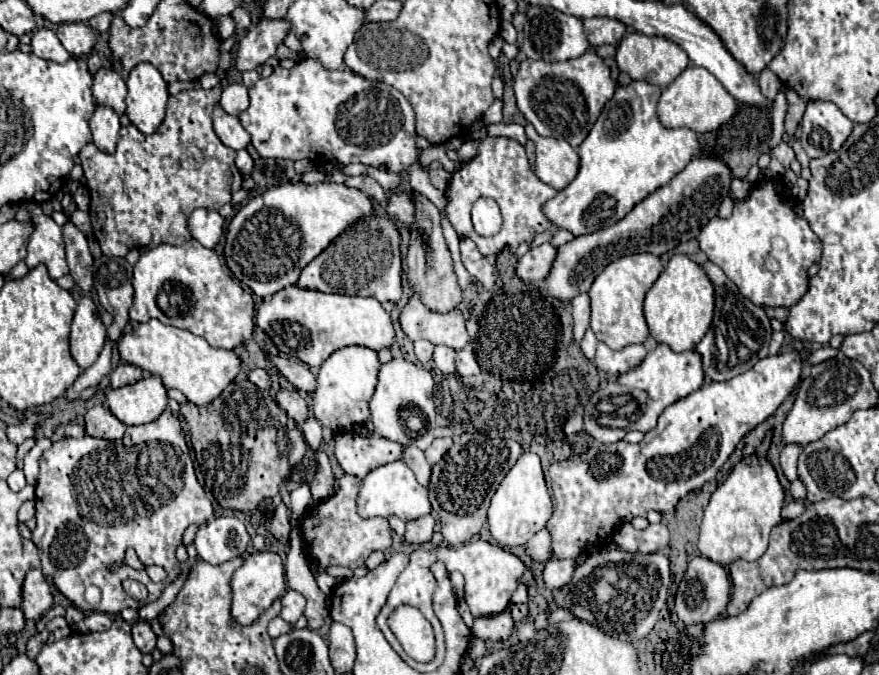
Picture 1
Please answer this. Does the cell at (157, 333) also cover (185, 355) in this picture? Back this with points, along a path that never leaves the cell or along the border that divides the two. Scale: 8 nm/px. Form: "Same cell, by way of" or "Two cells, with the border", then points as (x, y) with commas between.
Same cell, by way of (167, 348)

